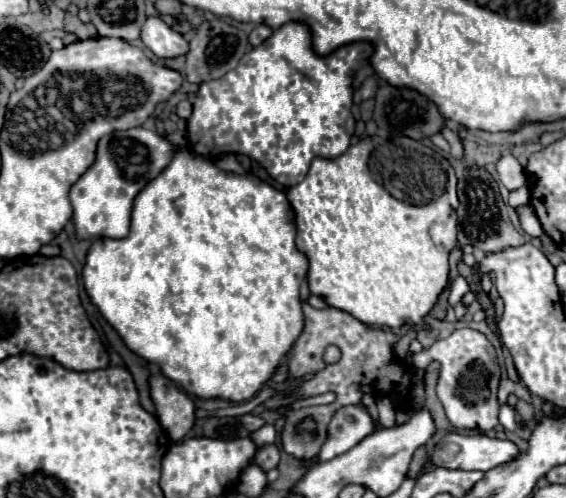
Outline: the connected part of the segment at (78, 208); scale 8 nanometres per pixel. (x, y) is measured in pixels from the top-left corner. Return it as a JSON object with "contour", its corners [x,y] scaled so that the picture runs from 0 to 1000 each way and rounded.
{"contour":[[[253,255],[200,263],[178,275],[171,287],[164,331],[140,355],[122,388],[136,472],[147,480],[224,476],[239,392],[292,339],[313,299],[320,295],[302,291],[274,263],[260,263]]]}

